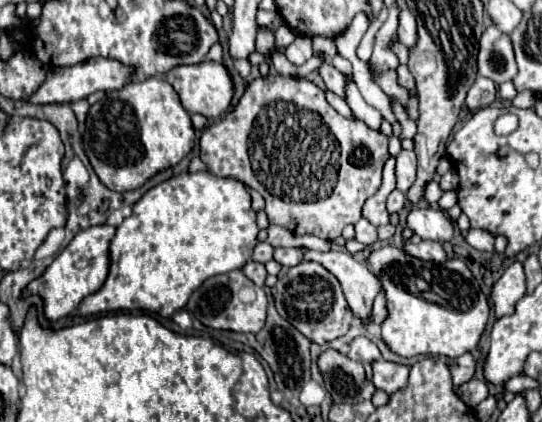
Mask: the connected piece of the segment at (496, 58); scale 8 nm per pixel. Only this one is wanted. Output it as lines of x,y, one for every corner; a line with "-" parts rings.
493,24
487,26
479,38
477,72
491,78
495,84
513,80
517,74
511,38

